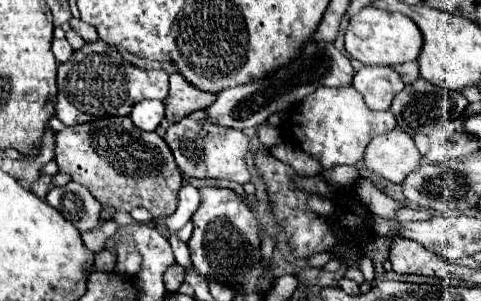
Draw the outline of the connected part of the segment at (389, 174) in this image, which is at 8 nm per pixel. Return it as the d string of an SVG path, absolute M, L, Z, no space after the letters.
M393 129L385 135L371 139L365 149L365 167L373 173L393 181L403 183L409 173L413 173L421 163L421 153L409 133Z

